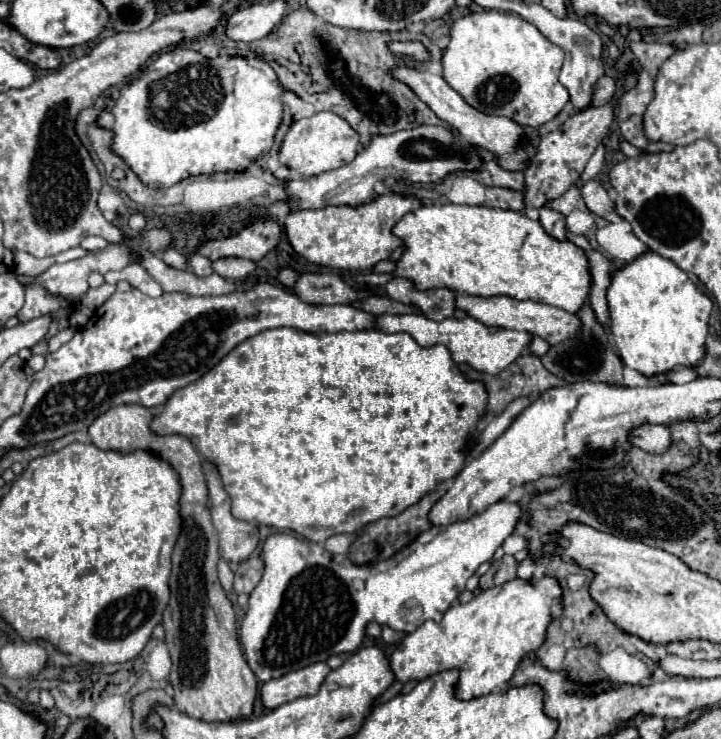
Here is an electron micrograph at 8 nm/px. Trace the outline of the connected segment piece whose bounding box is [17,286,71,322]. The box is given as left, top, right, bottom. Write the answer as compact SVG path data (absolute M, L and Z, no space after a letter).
M27 286L25 288L25 306L19 310L17 318L21 322L27 322L27 320L33 320L47 312L59 310L61 306L67 306L67 304L71 304L71 300L53 298L51 294L45 294L45 290L41 290L41 286Z

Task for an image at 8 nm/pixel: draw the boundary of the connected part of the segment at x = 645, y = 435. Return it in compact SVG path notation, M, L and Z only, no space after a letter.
M641 426L633 430L629 442L649 454L663 454L671 448L671 432L667 426Z

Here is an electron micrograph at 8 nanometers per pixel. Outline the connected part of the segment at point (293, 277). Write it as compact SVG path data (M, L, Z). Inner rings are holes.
M283 268L279 271L278 282L287 289L293 287L299 277L299 274L292 268Z

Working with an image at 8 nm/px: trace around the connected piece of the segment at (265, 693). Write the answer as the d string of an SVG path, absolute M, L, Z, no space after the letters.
M317 662L307 668L289 672L273 682L265 682L261 688L261 700L267 708L277 708L301 696L317 694L325 676L331 672L327 662Z

